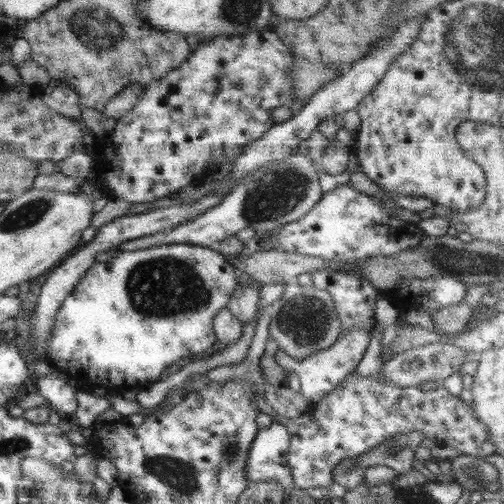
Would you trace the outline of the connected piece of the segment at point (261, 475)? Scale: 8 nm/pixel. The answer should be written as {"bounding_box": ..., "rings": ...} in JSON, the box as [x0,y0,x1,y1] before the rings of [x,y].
{"bounding_box":[246,423,294,490],"rings":[[[274,423],[259,430],[246,459],[248,483],[274,482],[287,490],[294,486],[288,466],[290,435],[284,425]]]}

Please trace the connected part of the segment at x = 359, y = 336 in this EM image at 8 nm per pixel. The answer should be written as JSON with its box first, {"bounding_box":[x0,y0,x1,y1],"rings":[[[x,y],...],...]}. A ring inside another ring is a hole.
{"bounding_box":[278,329,370,410],"rings":[[[353,329],[348,335],[339,338],[330,348],[319,353],[314,353],[304,359],[293,359],[288,355],[280,355],[278,358],[280,366],[285,370],[292,371],[298,375],[302,389],[300,393],[307,402],[308,410],[324,396],[336,388],[346,375],[356,369],[360,360],[366,352],[370,342],[369,329]]]}

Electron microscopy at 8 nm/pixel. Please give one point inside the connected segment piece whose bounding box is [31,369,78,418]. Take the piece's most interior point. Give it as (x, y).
(54, 387)

